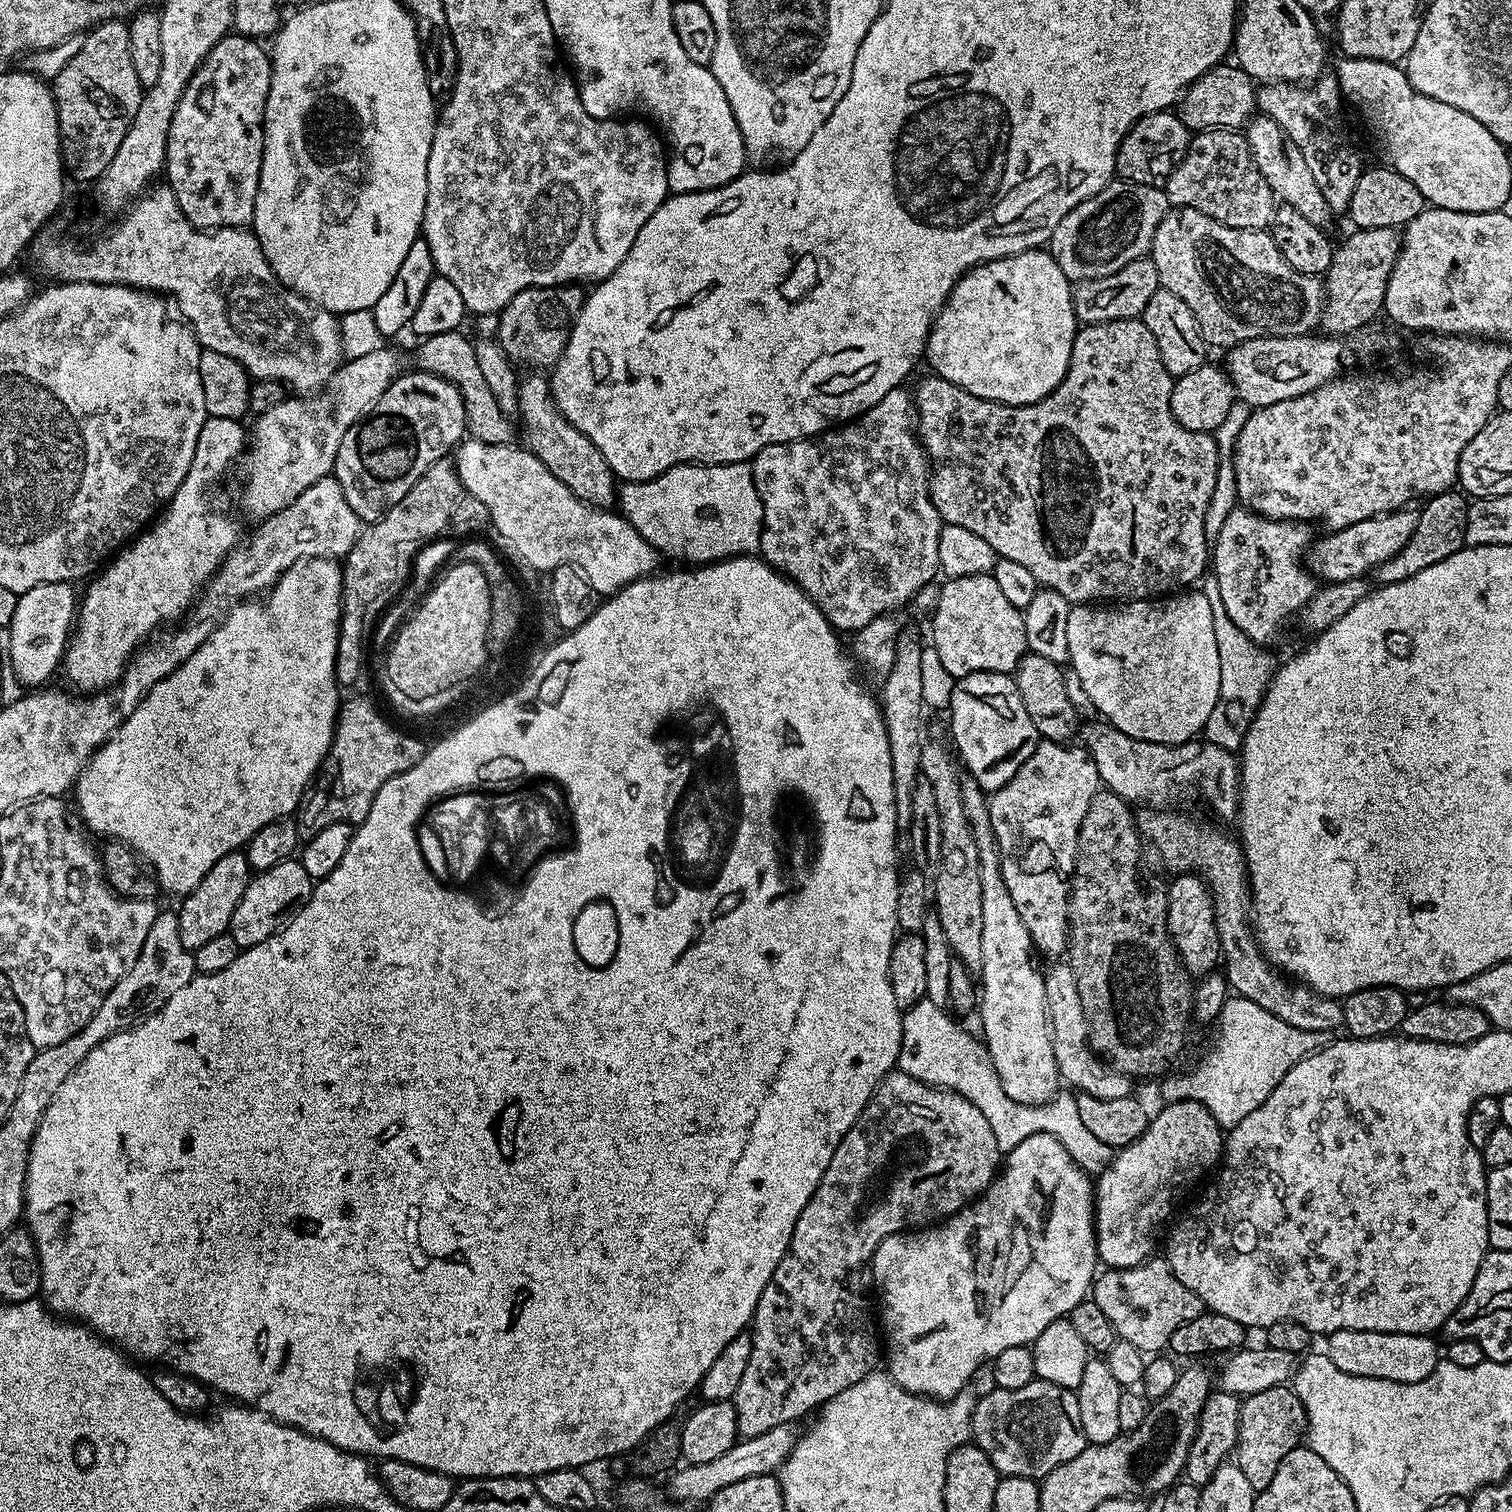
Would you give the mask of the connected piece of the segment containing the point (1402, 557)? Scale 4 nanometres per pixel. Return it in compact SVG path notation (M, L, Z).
M1460 490L1439 492L1437 496L1431 497L1423 505L1425 508L1419 509L1420 521L1410 542L1406 542L1406 546L1398 550L1398 554L1394 554L1390 562L1382 562L1382 566L1376 568L1375 583L1383 586L1394 582L1406 582L1406 578L1414 578L1418 570L1426 570L1426 566L1434 566L1434 562L1442 562L1442 558L1450 558L1450 554L1465 547L1469 503L1469 497Z

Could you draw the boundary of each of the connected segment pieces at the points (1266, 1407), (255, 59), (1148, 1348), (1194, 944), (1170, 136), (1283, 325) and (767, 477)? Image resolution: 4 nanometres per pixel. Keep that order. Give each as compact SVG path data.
M1291 1387L1262 1390L1262 1394L1243 1397L1240 1425L1234 1449L1234 1463L1250 1481L1253 1493L1270 1486L1270 1478L1278 1474L1278 1466L1290 1450L1301 1447L1306 1436L1308 1419L1302 1402Z
M229 34L213 46L190 78L174 118L170 122L168 145L164 155L167 187L176 196L182 214L196 228L242 228L251 225L254 198L258 198L258 178L264 161L264 111L270 94L272 58L259 39Z
M1149 1258L1133 1268L1101 1271L1090 1289L1091 1299L1095 1300L1098 1310L1110 1318L1117 1337L1134 1342L1134 1346L1145 1354L1163 1353L1170 1342L1170 1334L1174 1334L1182 1322L1190 1322L1190 1318L1198 1318L1198 1314L1205 1311L1198 1294L1194 1294L1194 1290L1186 1290L1186 1286L1178 1282L1167 1259L1156 1259Z
M1176 874L1171 879L1172 884L1167 885L1168 913L1166 922L1172 945L1180 955L1180 960L1184 963L1184 969L1189 976L1193 978L1207 976L1222 960L1212 891L1195 874Z
M1175 111L1152 112L1144 116L1122 138L1118 146L1116 176L1129 180L1132 184L1163 185L1164 181L1176 168L1188 149L1190 133L1188 128L1177 118Z
M1173 207L1158 222L1150 258L1158 270L1161 289L1178 294L1190 306L1205 344L1213 349L1227 350L1250 338L1263 336L1306 336L1320 328L1320 315L1324 312L1321 277L1296 270L1280 253L1271 231L1231 228L1202 214L1202 210Z
M901 386L890 390L882 402L878 402L870 410L866 410L854 422L829 428L819 436L808 436L804 440L791 440L781 444L771 444L752 457L752 481L758 490L758 498L762 502L764 525L760 531L760 551L762 559L796 583L797 586L822 610L822 614L830 621L833 628L841 633L854 634L862 626L870 626L874 618L895 613L904 603L915 601L916 595L926 585L933 583L940 572L938 562L938 536L940 534L941 518L932 501L930 487L930 465L928 455L924 453L924 445L920 443L916 431L918 421L916 418L916 401L911 391Z

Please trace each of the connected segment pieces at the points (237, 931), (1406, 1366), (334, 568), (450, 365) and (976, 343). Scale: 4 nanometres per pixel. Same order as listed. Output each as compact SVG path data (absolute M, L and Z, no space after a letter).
M296 858L278 862L278 866L270 866L270 870L265 872L255 873L246 886L246 894L242 894L242 902L238 902L238 910L234 910L234 918L228 927L234 942L238 942L241 950L258 946L258 942L266 942L266 938L280 931L302 910L302 906L306 906L312 896L313 887L310 874L306 874Z
M1338 1330L1329 1333L1326 1354L1338 1370L1355 1377L1418 1382L1429 1377L1440 1361L1438 1346L1429 1335L1394 1334L1382 1331Z
M306 560L297 564L294 568L289 568L287 572L283 572L279 580L272 585L270 591L263 597L265 600L262 601L261 604L252 604L256 602L241 602L237 604L236 607L232 609L232 613L216 627L214 634L210 634L210 638L206 638L206 642L202 642L202 646L198 646L198 650L194 650L194 654L190 654L190 658L186 658L186 662L182 662L182 666L178 666L178 670L174 670L174 674L170 674L165 680L155 684L153 688L140 699L138 706L134 710L134 714L130 714L130 718L126 718L121 722L115 734L89 758L88 765L80 771L80 777L76 779L74 785L74 797L76 796L74 808L78 813L79 819L82 821L83 827L87 829L89 833L95 834L97 837L100 835L108 836L104 838L118 838L119 843L128 845L128 847L148 865L149 869L151 869L156 877L157 885L159 885L163 891L165 888L170 895L176 896L175 898L183 898L187 896L188 893L194 891L198 886L198 882L202 882L202 878L206 878L206 874L210 874L210 866L214 866L214 862L218 862L218 858L222 858L226 854L243 849L248 841L254 838L254 834L258 834L258 830L262 830L262 826L270 826L270 822L291 817L293 813L301 807L310 785L315 781L325 758L328 756L328 751L332 745L332 739L336 733L336 720L340 715L340 709L342 707L342 695L340 696L342 688L341 685L336 683L336 655L338 654L338 634L340 633L340 601L343 595L344 573L341 565L337 563L337 561Z
M457 330L446 334L434 334L423 337L416 348L415 367L421 372L429 372L435 376L444 376L458 390L466 406L466 432L471 439L481 440L487 444L512 444L518 432L512 429L513 421L498 406L498 398L490 390L490 382L482 375L478 367L478 354L476 345L463 336L463 331Z
M1043 247L1028 248L1025 252L1019 252L1013 256L1003 256L997 260L987 260L976 268L970 268L964 273L964 277L952 288L948 300L941 306L940 312L932 322L932 328L928 332L928 341L924 347L924 356L933 373L943 378L946 382L954 382L962 390L974 394L978 398L993 400L999 404L1033 404L1042 398L1046 398L1066 378L1066 370L1070 366L1070 350L1074 346L1074 338L1078 331L1078 321L1074 302L1072 301L1073 285L1062 274L1062 266L1053 258L1051 251Z

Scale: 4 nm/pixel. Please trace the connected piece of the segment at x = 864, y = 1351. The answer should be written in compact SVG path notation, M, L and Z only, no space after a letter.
M893 1070L880 1079L880 1084L872 1092L854 1126L850 1126L842 1142L838 1142L838 1150L834 1150L834 1158L830 1158L830 1166L826 1166L826 1174L822 1174L822 1182L818 1182L810 1202L806 1202L794 1226L794 1234L790 1238L790 1246L782 1262L778 1262L770 1282L766 1282L766 1290L762 1290L762 1298L758 1298L758 1306L750 1325L752 1337L750 1362L746 1362L746 1371L742 1374L742 1382L738 1382L738 1390L734 1397L736 1430L741 1437L765 1434L774 1426L798 1421L799 1416L804 1416L807 1412L815 1413L827 1400L842 1394L846 1386L854 1386L854 1382L866 1378L866 1374L874 1371L877 1367L876 1359L879 1356L881 1359L882 1356L882 1340L878 1335L878 1324L874 1319L873 1309L871 1312L864 1305L864 1280L866 1284L866 1269L869 1267L874 1250L878 1250L882 1238L890 1234L931 1226L971 1204L996 1179L1001 1164L1002 1153L994 1138L994 1130L990 1130L990 1122L986 1122L982 1110L978 1110L978 1106L974 1106L974 1102L967 1100L963 1094L950 1092L947 1088L937 1088L934 1084L924 1084L918 1078L910 1078L910 1074L899 1070Z

